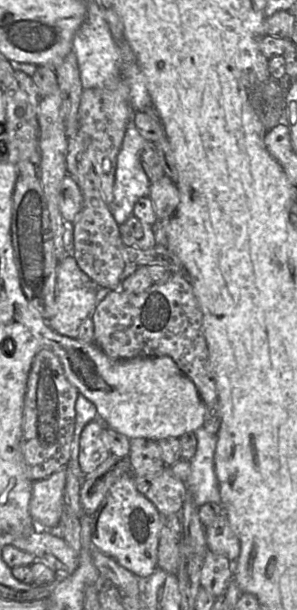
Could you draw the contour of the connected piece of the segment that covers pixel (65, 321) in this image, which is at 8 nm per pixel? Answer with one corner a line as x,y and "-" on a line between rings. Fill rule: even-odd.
66,255
57,265
55,304
53,315
47,322
57,334
76,339
78,327
91,314
101,297
101,290
81,271
72,255

